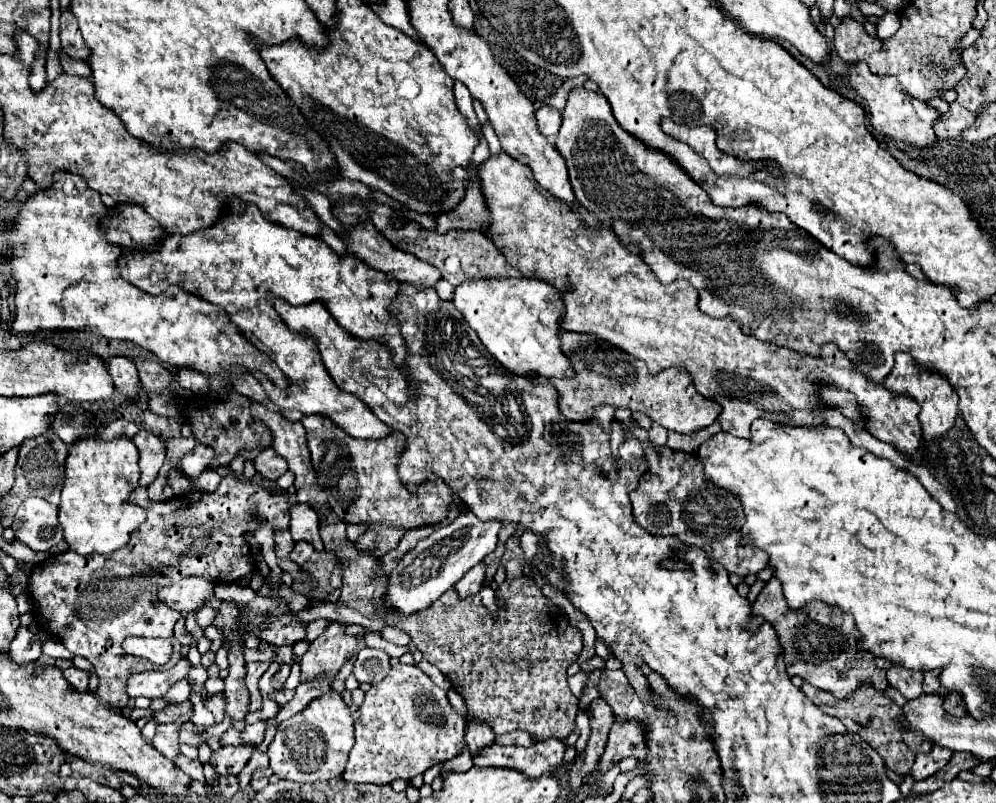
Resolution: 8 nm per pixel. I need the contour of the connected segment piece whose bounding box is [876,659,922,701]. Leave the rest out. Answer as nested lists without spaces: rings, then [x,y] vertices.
[[[876,659],[876,665],[880,669],[886,669],[888,683],[896,687],[908,701],[922,695],[922,673],[920,671],[904,669],[898,661],[888,661],[888,659]]]

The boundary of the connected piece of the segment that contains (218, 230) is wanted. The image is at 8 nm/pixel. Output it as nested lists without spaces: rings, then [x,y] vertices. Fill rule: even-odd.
[[[238,199],[228,203],[228,215],[216,225],[190,235],[170,235],[150,253],[128,251],[118,267],[128,283],[148,295],[162,295],[168,285],[178,285],[222,307],[244,337],[252,345],[262,347],[292,381],[292,385],[282,391],[270,381],[260,381],[272,403],[280,409],[298,409],[302,415],[324,415],[358,439],[382,439],[392,433],[358,397],[334,385],[316,351],[316,341],[310,335],[292,333],[268,301],[268,293],[276,299],[282,297],[284,301],[295,302],[292,305],[320,301],[350,335],[384,343],[392,351],[392,361],[398,365],[406,359],[406,347],[400,335],[400,323],[396,323],[396,317],[388,311],[400,291],[396,279],[388,279],[388,275],[360,263],[356,257],[336,255],[320,239],[274,225],[254,205],[238,203]],[[256,283],[262,283],[262,291],[258,291]]]

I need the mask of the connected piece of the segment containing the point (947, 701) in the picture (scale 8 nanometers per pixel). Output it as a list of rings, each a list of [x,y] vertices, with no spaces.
[[[952,693],[944,697],[944,709],[948,709],[950,715],[956,715],[956,717],[960,717],[960,715],[966,713],[962,699],[958,695],[952,695]]]

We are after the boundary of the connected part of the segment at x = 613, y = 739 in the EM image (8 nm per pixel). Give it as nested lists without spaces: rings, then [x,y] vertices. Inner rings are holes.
[[[616,723],[610,729],[606,749],[600,757],[600,771],[606,773],[626,757],[644,757],[644,731],[638,723]]]

